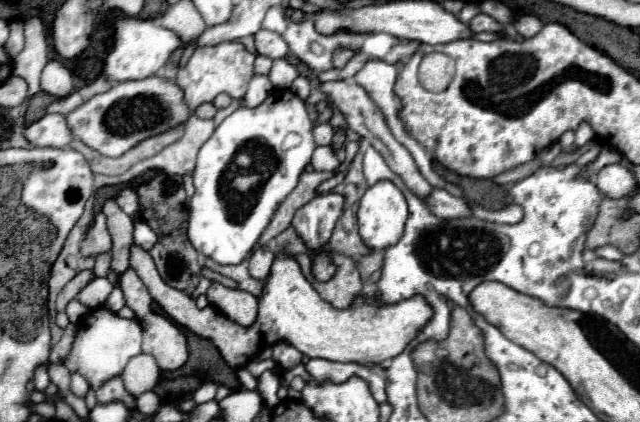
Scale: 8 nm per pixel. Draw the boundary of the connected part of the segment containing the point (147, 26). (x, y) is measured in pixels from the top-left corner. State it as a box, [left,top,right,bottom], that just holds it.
[104,18,180,82]

